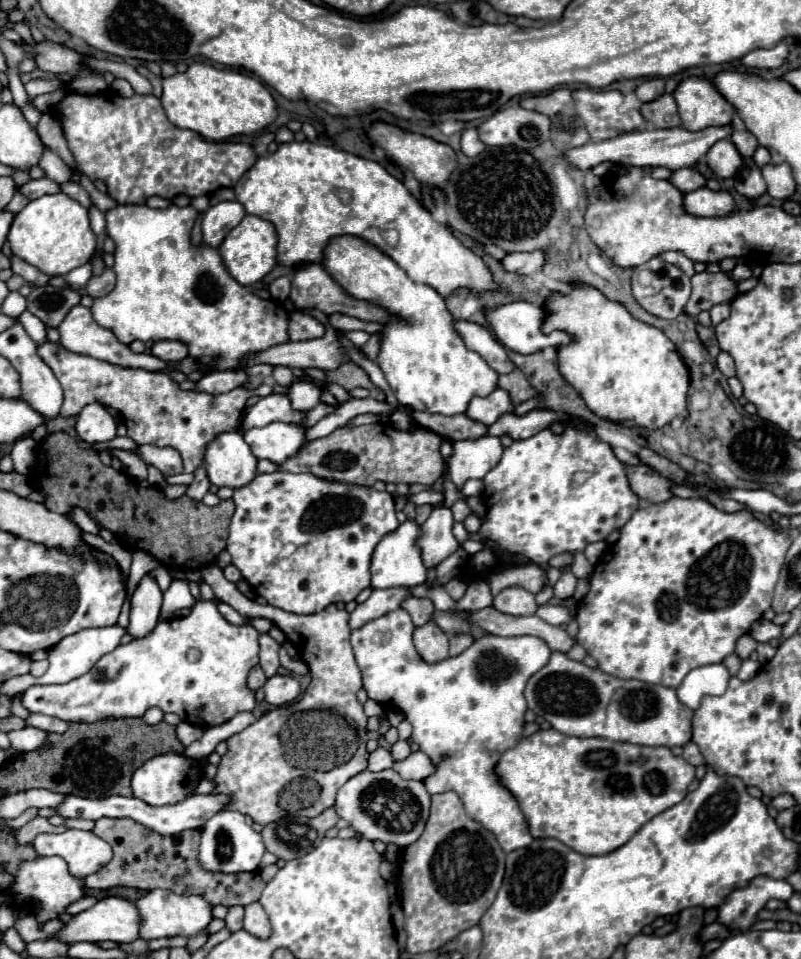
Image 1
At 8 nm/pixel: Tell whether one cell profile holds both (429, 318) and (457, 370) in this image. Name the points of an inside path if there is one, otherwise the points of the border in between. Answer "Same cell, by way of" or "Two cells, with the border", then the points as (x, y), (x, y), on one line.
Same cell, by way of (438, 350), (448, 373)

